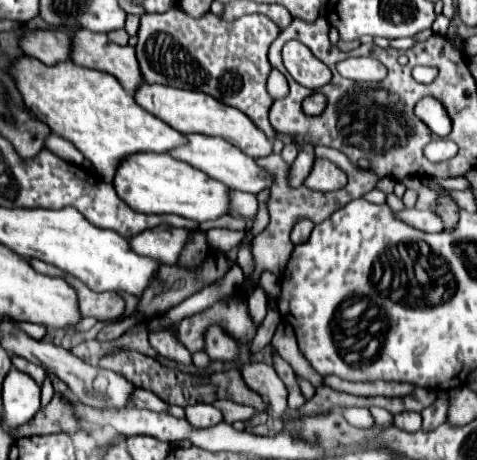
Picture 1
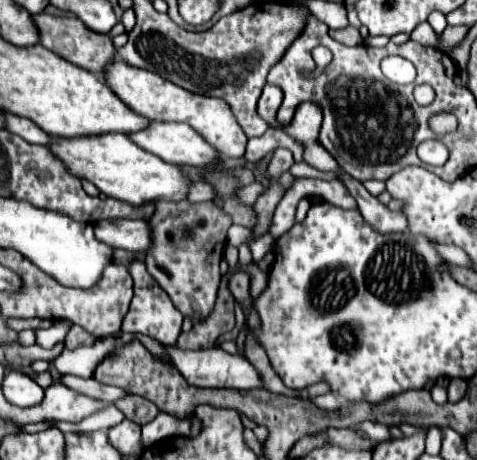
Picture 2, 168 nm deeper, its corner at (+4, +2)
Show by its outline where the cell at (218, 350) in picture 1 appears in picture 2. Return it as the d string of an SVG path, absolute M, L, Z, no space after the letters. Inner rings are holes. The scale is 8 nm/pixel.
M177 202L155 204L155 214L149 220L153 228L153 248L149 248L145 264L147 272L169 294L175 308L191 318L193 324L207 318L213 312L217 300L217 288L221 282L219 262L225 250L225 234L231 226L231 218L215 202Z

